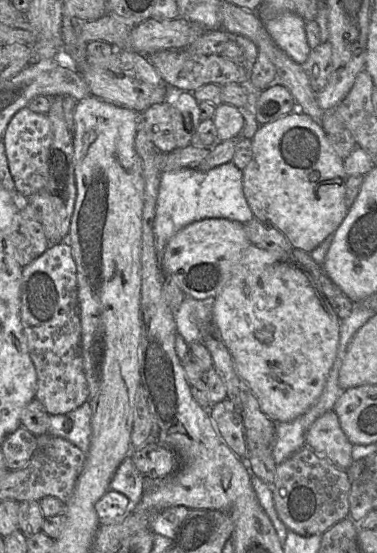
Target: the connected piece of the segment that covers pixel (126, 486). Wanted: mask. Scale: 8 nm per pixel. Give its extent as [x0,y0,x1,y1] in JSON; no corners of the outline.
[110,454,144,508]

